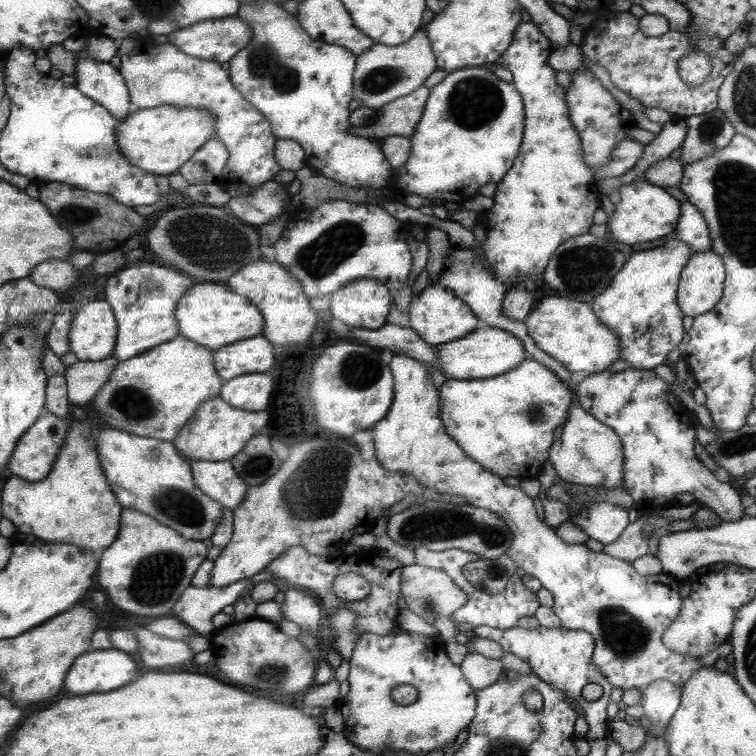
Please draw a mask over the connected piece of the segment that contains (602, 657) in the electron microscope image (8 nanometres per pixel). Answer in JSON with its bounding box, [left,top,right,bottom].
[373,354,734,691]

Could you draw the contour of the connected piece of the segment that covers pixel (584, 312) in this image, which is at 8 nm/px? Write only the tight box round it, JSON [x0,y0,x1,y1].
[524,296,623,375]

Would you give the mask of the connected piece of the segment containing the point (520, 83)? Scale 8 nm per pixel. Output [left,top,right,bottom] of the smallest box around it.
[479,21,602,287]

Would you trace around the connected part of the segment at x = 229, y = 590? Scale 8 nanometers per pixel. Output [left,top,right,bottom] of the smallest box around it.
[172,579,254,639]

